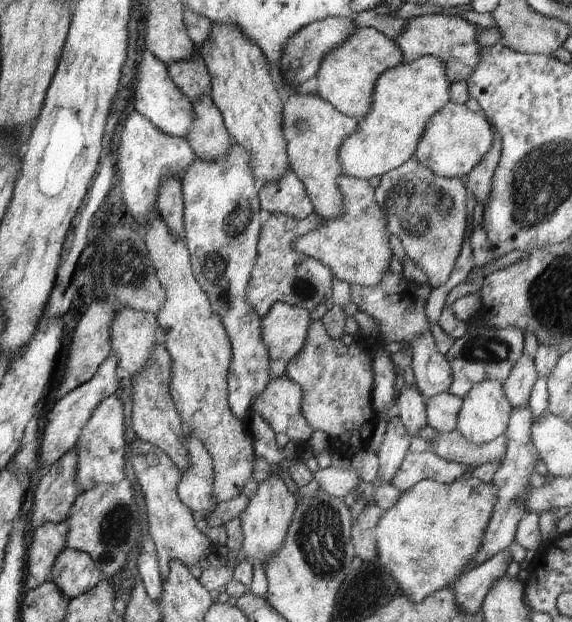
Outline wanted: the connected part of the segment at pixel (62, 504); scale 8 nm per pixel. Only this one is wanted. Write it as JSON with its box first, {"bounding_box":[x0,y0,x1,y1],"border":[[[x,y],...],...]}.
{"bounding_box":[30,450,81,532],"border":[[[69,450],[38,481],[30,509],[30,532],[46,523],[61,523],[68,517],[73,502],[81,494],[76,486],[77,460],[76,450]]]}

